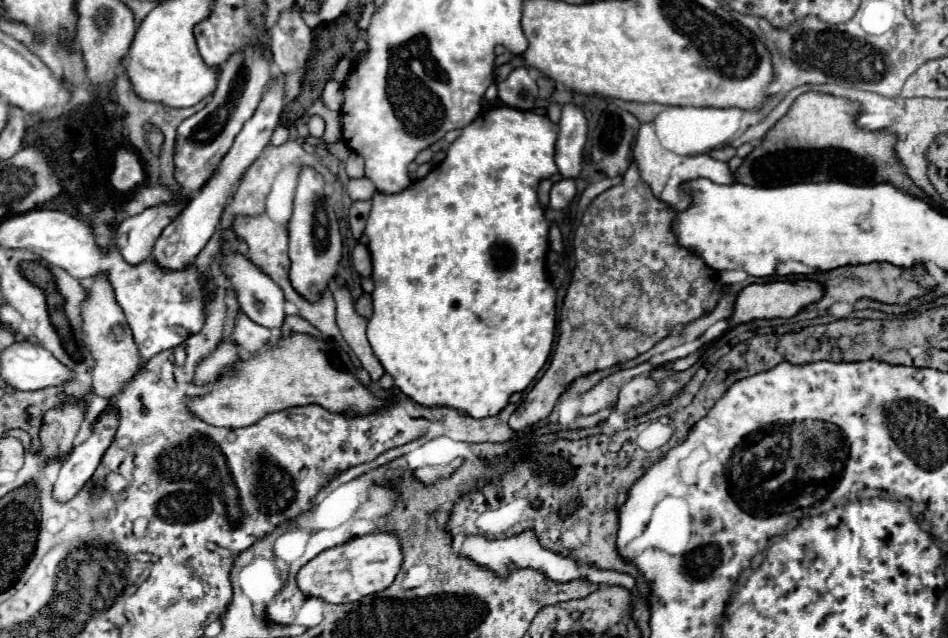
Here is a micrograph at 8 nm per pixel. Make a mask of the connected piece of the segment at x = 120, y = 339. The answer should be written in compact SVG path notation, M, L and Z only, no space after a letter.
M104 275L92 277L92 285L86 289L86 299L80 305L80 315L82 315L82 341L84 347L94 357L92 389L96 395L112 399L138 373L142 361L132 331L126 323L126 317L112 293L112 285L108 285L108 277Z

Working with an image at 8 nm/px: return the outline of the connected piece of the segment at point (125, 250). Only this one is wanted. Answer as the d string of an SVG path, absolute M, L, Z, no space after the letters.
M172 203L172 205L158 205L150 207L140 215L126 217L118 227L114 235L114 245L118 239L118 251L130 265L138 265L140 261L150 259L152 247L164 227L182 211L184 203Z

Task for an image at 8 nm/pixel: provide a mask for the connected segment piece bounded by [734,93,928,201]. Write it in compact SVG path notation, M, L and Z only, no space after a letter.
M804 93L796 97L788 113L764 135L760 145L744 159L734 179L746 185L778 187L804 181L844 181L850 185L876 185L892 183L904 193L912 193L928 201L906 175L902 163L894 155L894 135L886 131L862 131L856 125L858 105L826 95Z

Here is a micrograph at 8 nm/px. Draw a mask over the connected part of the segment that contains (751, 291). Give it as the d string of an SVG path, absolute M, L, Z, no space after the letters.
M796 279L796 281L772 281L772 283L752 283L744 287L734 301L734 311L728 319L730 327L752 321L752 319L774 319L774 317L792 317L800 309L804 309L808 303L816 303L824 295L824 289L820 283L810 279Z

